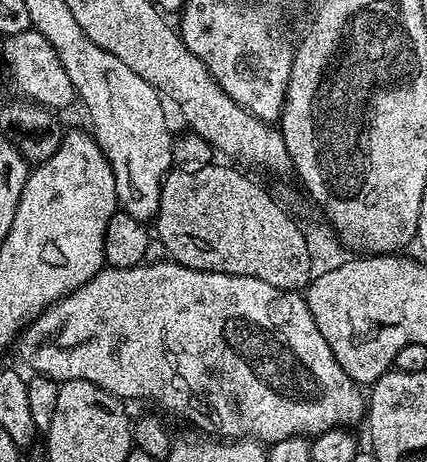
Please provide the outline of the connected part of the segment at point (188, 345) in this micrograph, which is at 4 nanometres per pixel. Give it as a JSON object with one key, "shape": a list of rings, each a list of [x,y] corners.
{"shape":[[[172,259],[164,260],[150,260],[148,263],[126,269],[102,267],[91,280],[83,283],[83,287],[73,290],[72,293],[37,314],[19,334],[21,357],[33,368],[32,372],[42,377],[49,377],[58,383],[90,381],[122,399],[154,397],[165,408],[178,409],[191,424],[201,428],[198,430],[209,435],[217,434],[225,439],[252,439],[262,443],[272,443],[292,437],[312,438],[328,429],[353,427],[360,417],[362,420],[367,409],[366,398],[357,382],[349,378],[349,373],[343,371],[343,367],[339,367],[331,347],[327,347],[327,339],[319,335],[319,327],[315,327],[315,319],[300,292],[271,287],[271,283],[263,283],[263,279],[226,273],[205,273],[202,269],[179,265]]]}

